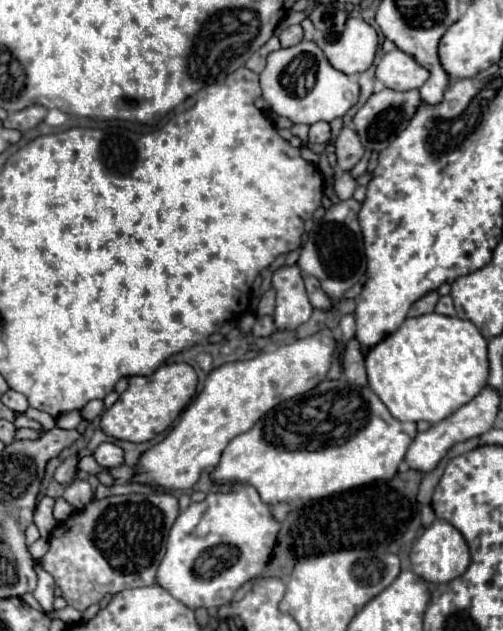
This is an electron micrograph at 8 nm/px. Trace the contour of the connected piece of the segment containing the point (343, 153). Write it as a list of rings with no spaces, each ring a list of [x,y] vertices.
[[[343,127],[341,129],[341,133],[339,133],[339,137],[337,137],[337,141],[335,141],[335,147],[337,147],[337,165],[339,165],[339,169],[343,169],[343,171],[349,171],[349,169],[353,169],[355,167],[355,163],[363,157],[363,153],[365,153],[365,149],[363,149],[363,145],[361,145],[361,141],[359,141],[359,135],[355,133],[355,129],[353,127]]]

